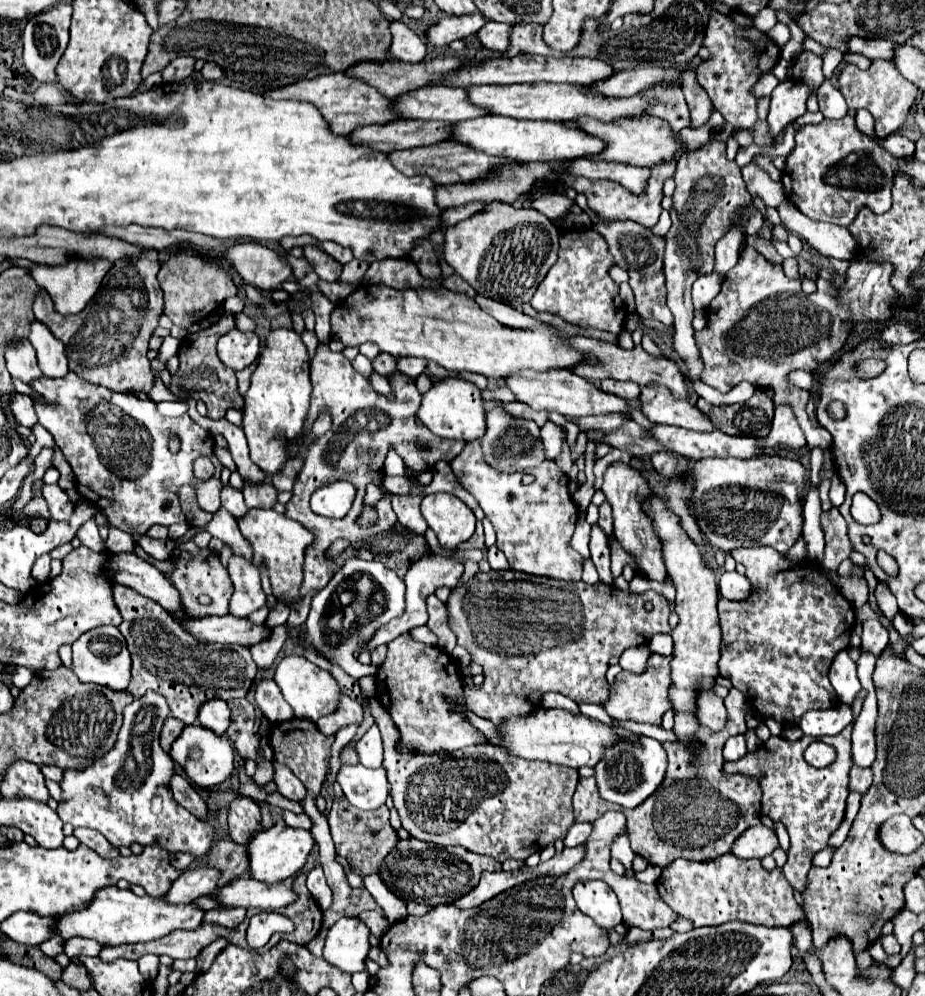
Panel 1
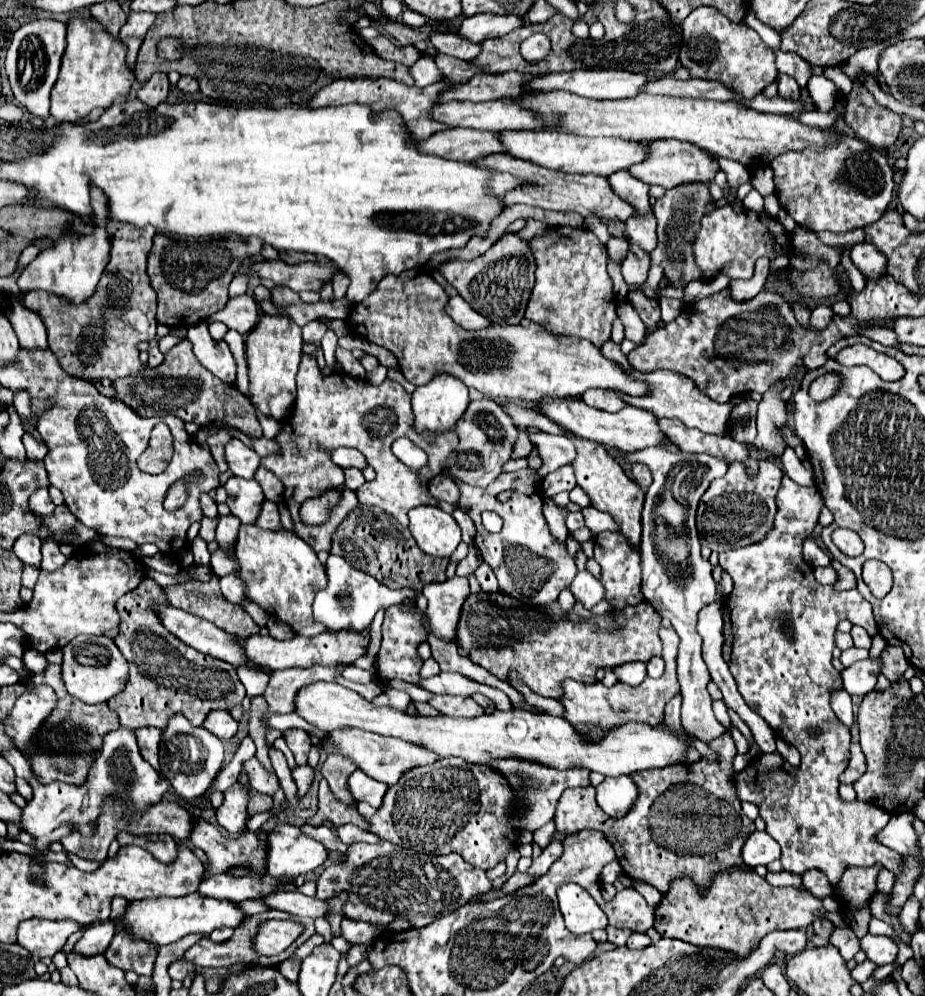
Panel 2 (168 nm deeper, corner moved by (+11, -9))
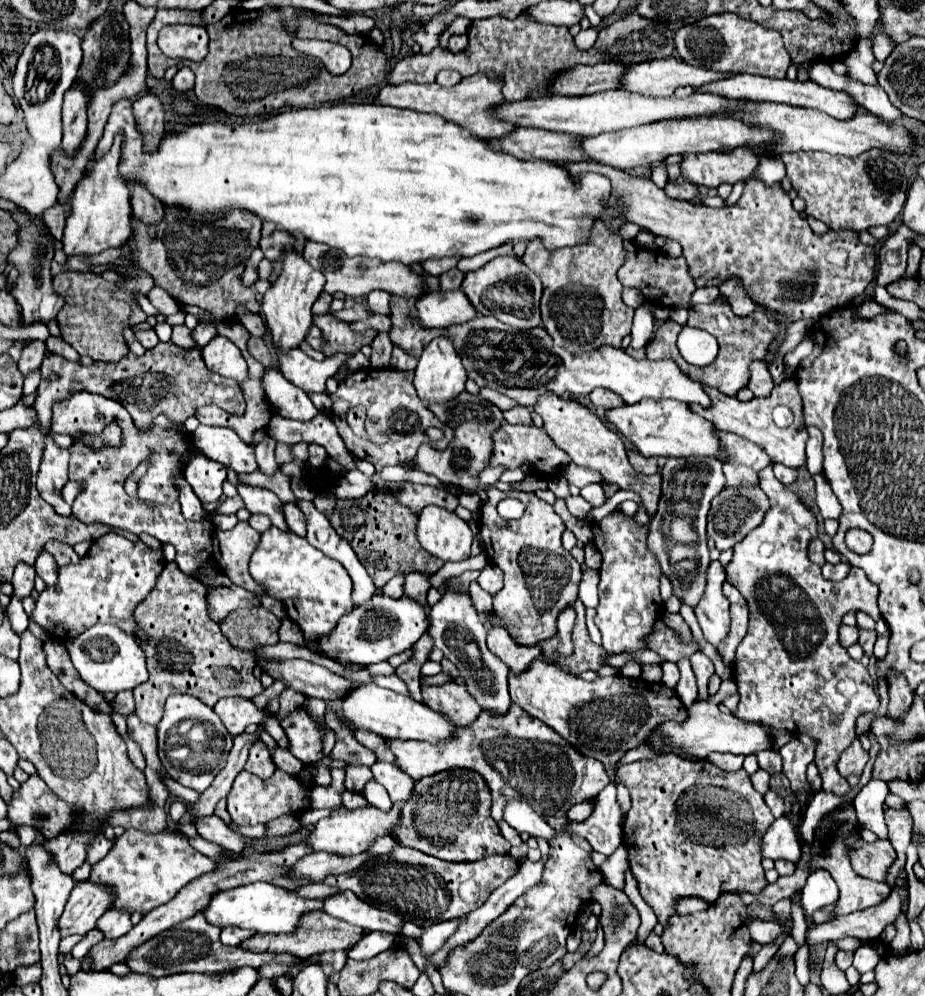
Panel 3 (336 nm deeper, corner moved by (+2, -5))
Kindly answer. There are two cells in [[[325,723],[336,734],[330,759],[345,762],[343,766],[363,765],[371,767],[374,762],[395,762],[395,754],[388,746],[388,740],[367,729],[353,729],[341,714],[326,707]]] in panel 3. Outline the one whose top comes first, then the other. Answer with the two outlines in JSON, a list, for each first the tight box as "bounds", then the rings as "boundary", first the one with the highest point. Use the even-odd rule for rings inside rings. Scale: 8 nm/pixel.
[{"bounds":[324,707,377,767],"boundary":[[[326,707],[324,715],[325,723],[336,734],[333,749],[330,752],[330,759],[333,763],[337,760],[345,762],[343,766],[363,765],[371,767],[377,761],[377,756],[354,738],[354,729],[346,723],[341,714]]]},{"bounds":[354,729,395,762],"boundary":[[[354,729],[354,738],[373,751],[375,756],[377,756],[377,761],[395,762],[395,754],[388,746],[388,740],[383,738],[383,736],[367,729]]]}]

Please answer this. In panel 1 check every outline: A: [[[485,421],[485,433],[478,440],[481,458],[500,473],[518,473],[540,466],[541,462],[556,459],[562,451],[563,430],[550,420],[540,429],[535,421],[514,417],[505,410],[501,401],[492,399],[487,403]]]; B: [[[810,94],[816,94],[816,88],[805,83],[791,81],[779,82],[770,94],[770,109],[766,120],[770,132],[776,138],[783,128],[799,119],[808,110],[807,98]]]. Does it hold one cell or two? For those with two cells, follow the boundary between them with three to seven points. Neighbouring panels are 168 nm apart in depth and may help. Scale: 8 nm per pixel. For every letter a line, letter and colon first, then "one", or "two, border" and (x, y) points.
A: two, border (540, 429), (540, 441), (546, 459)
B: one

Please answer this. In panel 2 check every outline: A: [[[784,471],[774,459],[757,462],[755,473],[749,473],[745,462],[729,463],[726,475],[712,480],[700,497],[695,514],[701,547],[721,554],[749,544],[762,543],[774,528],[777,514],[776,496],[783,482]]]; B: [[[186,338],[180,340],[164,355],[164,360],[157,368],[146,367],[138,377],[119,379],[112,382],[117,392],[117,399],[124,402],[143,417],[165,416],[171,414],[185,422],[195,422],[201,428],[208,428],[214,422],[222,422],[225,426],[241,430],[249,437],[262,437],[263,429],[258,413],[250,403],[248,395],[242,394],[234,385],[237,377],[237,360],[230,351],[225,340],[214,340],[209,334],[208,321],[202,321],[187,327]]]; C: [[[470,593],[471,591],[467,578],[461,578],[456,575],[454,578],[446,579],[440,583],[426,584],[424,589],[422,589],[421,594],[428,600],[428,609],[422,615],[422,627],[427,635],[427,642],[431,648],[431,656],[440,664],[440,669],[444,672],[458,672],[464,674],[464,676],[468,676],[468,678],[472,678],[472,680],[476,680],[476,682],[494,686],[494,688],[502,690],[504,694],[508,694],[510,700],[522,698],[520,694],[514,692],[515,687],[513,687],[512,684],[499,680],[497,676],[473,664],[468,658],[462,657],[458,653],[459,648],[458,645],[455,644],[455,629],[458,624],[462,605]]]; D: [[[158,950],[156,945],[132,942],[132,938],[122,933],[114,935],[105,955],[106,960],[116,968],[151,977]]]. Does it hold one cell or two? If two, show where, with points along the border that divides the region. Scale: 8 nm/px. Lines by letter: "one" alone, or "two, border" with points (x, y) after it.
A: one
B: two, border (187, 336), (197, 360), (217, 377), (233, 384)
C: two, border (424, 615), (428, 617), (429, 627), (437, 636), (454, 641)
D: one

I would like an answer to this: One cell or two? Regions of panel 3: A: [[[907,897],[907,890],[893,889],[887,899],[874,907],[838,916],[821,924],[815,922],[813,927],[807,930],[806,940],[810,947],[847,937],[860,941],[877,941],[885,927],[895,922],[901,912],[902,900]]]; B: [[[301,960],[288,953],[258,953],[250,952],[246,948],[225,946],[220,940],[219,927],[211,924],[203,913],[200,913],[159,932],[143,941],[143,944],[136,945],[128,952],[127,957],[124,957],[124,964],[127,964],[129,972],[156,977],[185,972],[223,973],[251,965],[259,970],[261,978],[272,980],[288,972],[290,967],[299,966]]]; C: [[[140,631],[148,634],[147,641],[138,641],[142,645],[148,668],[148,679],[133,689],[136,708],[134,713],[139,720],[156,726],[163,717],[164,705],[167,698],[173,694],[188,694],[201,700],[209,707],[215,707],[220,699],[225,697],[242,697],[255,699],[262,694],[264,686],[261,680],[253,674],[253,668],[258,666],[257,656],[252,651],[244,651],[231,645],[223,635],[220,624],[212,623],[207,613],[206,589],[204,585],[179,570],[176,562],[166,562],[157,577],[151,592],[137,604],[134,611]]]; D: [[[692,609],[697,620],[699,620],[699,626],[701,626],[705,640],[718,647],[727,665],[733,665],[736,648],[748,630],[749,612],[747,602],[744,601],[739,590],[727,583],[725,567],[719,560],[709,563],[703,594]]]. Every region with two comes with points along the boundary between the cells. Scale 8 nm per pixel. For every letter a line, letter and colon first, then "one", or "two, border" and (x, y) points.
A: one
B: two, border (289, 967), (272, 961), (258, 969)
C: one
D: two, border (725, 580), (721, 589), (728, 604), (729, 624), (727, 632), (718, 646)

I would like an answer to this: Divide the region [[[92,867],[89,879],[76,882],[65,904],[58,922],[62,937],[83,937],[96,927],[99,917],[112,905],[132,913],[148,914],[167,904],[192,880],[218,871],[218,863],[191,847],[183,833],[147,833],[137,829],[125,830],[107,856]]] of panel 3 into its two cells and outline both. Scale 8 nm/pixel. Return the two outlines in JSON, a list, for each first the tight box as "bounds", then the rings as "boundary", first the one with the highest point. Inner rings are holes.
[{"bounds":[88,829,218,915],"boundary":[[[137,829],[125,830],[107,856],[92,867],[88,880],[110,886],[116,895],[112,905],[143,915],[167,904],[192,880],[218,871],[218,863],[191,847],[183,833],[147,833]]]},{"bounds":[58,880,115,937],"boundary":[[[90,880],[77,881],[58,922],[60,936],[83,937],[96,927],[97,920],[112,907],[115,898],[110,886],[94,884]]]}]

